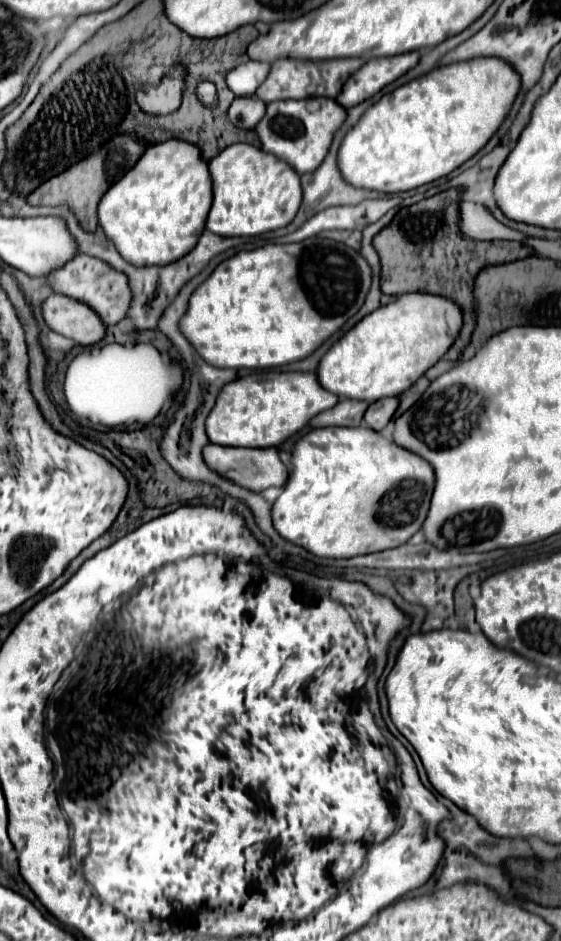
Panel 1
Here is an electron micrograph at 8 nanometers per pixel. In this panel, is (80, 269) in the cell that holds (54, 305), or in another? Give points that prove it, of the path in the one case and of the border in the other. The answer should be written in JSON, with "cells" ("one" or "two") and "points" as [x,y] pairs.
{"cells":"two","points":[[54,293],[68,296],[73,298],[73,300],[78,300],[90,306],[91,310],[99,316],[106,327]]}

